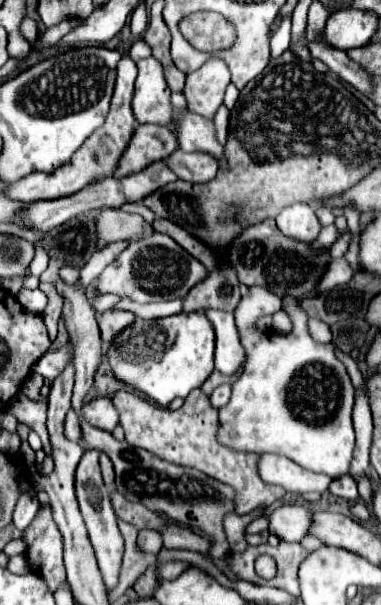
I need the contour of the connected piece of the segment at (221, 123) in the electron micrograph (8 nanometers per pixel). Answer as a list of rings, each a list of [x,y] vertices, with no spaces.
[[[220,106],[216,116],[214,116],[214,128],[216,128],[216,138],[220,144],[226,142],[226,134],[228,134],[228,108]]]

